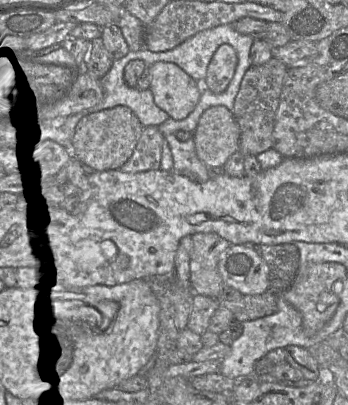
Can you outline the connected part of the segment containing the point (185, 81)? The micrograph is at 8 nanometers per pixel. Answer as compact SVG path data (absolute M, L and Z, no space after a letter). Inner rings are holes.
M156 62L149 66L150 90L155 104L175 120L185 119L196 107L201 83L170 62Z

